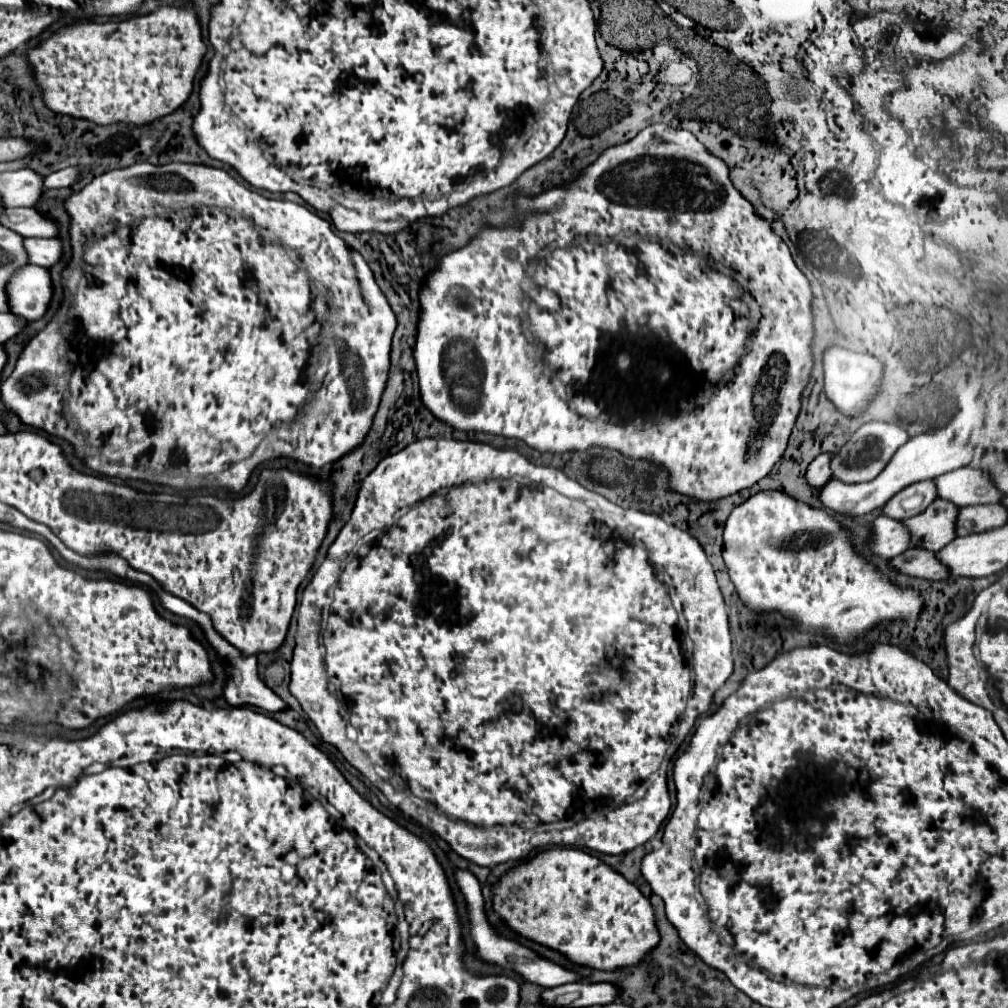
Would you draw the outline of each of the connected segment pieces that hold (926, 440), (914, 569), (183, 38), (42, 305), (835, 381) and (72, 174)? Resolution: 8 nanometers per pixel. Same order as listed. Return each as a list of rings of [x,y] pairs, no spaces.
[[[935,432],[913,436],[905,446],[899,448],[899,452],[891,458],[889,466],[875,480],[863,482],[863,484],[843,484],[841,480],[829,480],[821,490],[821,502],[825,508],[829,508],[837,514],[849,514],[849,516],[867,514],[867,512],[887,504],[887,500],[893,498],[905,486],[941,476],[943,472],[953,472],[957,468],[969,466],[971,462],[975,462],[983,454],[985,454],[985,450],[975,448],[975,446],[959,446],[957,450],[949,450],[949,442],[935,444]]]
[[[911,548],[909,552],[903,552],[891,560],[891,564],[917,578],[927,578],[927,580],[943,580],[949,578],[951,572],[949,568],[937,560],[937,552],[927,552],[923,548]]]
[[[159,8],[147,16],[135,16],[125,22],[81,22],[65,26],[41,46],[29,50],[29,62],[33,64],[37,84],[43,88],[45,104],[59,114],[85,118],[95,124],[149,124],[159,116],[171,114],[191,94],[193,76],[205,54],[201,42],[201,28],[191,10]]]
[[[35,264],[15,272],[7,284],[11,312],[33,322],[39,320],[53,300],[53,280],[47,268]]]
[[[833,346],[823,356],[825,364],[825,394],[835,404],[835,408],[847,418],[859,418],[877,400],[885,384],[885,366],[871,354],[857,354]]]
[[[75,166],[63,168],[45,178],[45,188],[65,188],[65,186],[75,184],[75,180],[79,178],[81,178],[81,168],[75,168]]]

